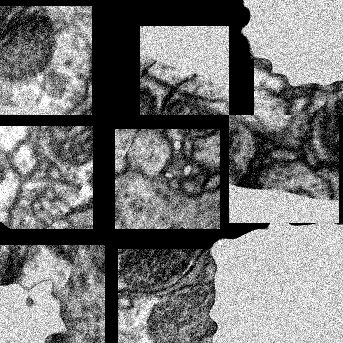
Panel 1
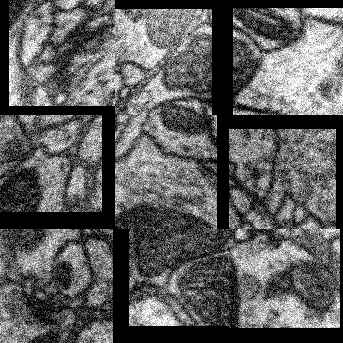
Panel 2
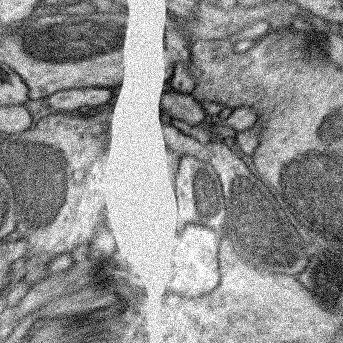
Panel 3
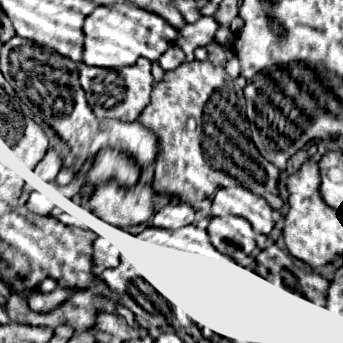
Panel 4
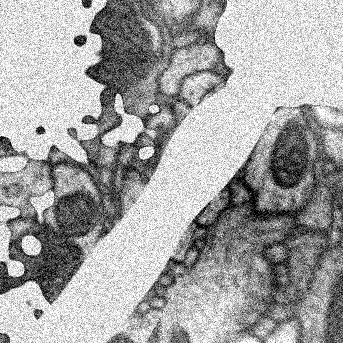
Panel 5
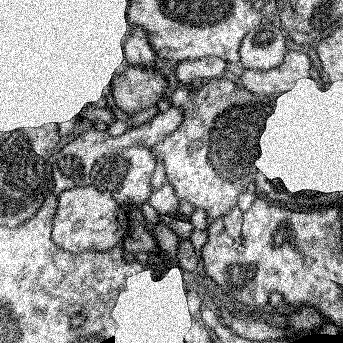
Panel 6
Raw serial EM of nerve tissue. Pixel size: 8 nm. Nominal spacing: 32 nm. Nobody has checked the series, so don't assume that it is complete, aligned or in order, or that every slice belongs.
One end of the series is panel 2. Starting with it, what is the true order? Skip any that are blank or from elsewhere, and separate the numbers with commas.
2, 4, 3, 6, 5, 1

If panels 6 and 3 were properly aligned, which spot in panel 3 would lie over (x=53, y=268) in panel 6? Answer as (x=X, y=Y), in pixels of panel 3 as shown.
(x=211, y=314)

